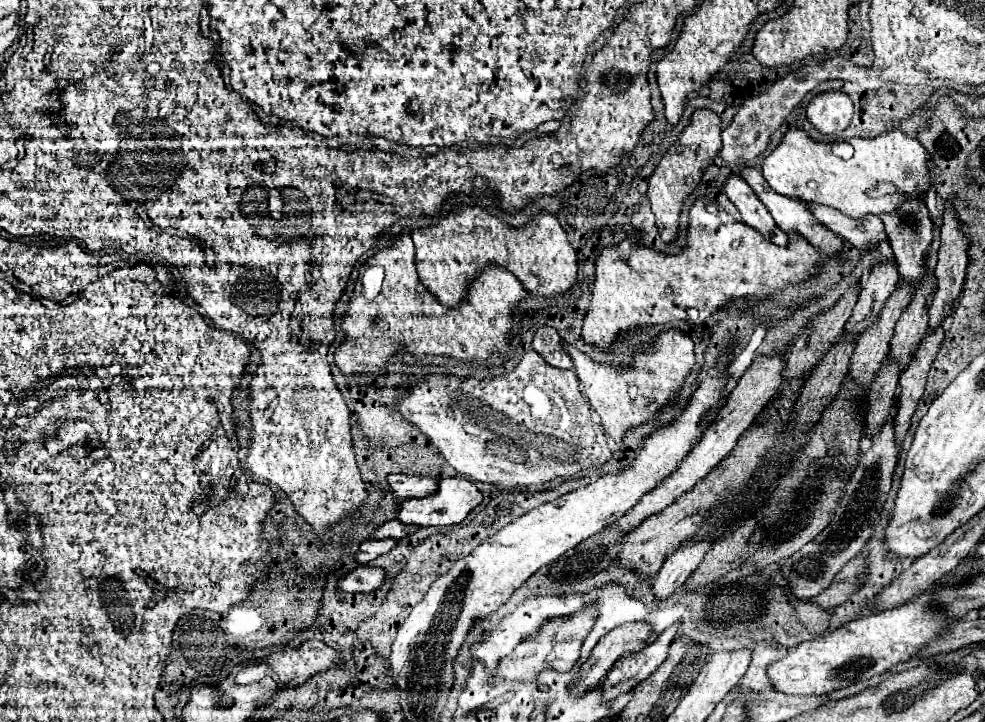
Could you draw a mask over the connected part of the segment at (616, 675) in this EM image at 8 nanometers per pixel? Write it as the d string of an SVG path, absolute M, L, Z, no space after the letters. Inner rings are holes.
M678 625L670 627L652 645L644 647L636 655L626 655L624 659L620 659L620 663L616 663L616 667L612 667L606 681L602 683L604 699L606 701L616 699L616 697L632 691L638 683L646 681L664 663L664 659L668 655L668 647L670 647L672 639L676 637L676 629L678 629Z

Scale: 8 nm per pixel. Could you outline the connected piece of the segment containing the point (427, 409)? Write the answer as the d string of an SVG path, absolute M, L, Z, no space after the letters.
M534 351L524 353L516 369L504 377L462 381L450 375L428 375L418 383L418 387L404 387L396 393L402 395L400 413L404 419L414 423L460 475L496 485L502 491L538 487L558 477L576 479L580 473L596 473L614 457L602 425L596 423L592 415L592 407L582 391L576 371L548 367L548 363L544 363L544 359Z

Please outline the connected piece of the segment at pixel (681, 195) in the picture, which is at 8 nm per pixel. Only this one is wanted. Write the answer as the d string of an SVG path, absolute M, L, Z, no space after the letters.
M708 109L694 111L690 125L680 135L680 141L666 151L654 175L650 177L648 199L652 203L652 213L656 215L656 227L664 243L672 243L676 239L680 229L680 211L682 211L684 199L696 191L704 171L712 165L714 157L720 153L720 147L722 147L720 131L722 131L720 117L714 111L708 111Z

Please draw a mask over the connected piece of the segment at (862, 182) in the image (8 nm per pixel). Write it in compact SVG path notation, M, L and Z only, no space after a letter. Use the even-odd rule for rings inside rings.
M790 129L782 143L768 155L762 163L762 175L776 191L778 195L786 195L790 199L798 199L802 203L818 203L818 205L828 205L838 211L842 211L850 219L866 219L868 215L884 215L884 213L900 213L902 203L906 197L912 197L916 201L926 203L926 195L932 187L936 187L936 179L932 177L932 163L930 163L930 153L920 145L918 139L908 137L900 129L888 131L884 135L878 135L874 139L860 139L852 137L848 143L854 147L854 157L844 161L836 157L830 151L828 143L814 143L804 129Z

